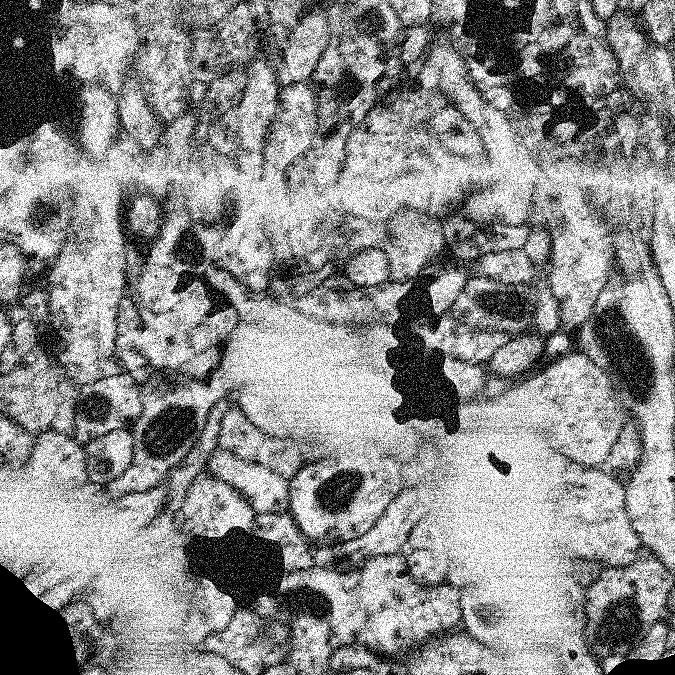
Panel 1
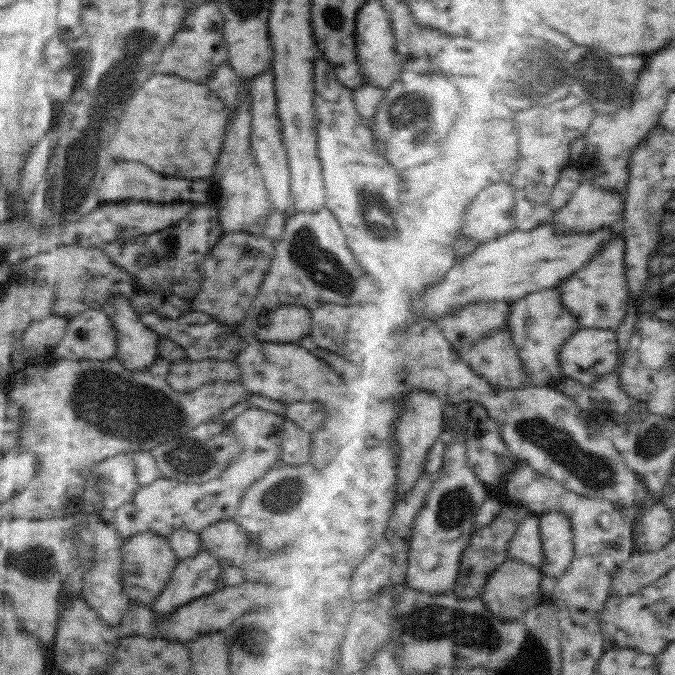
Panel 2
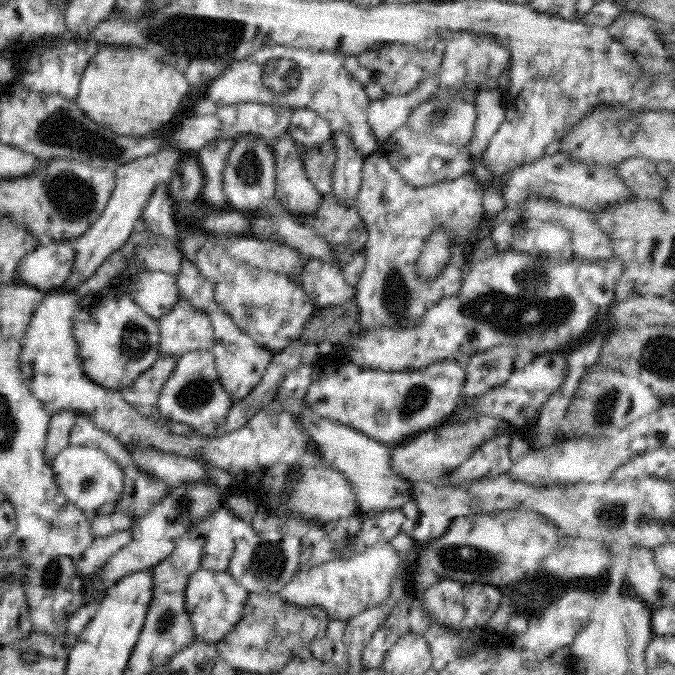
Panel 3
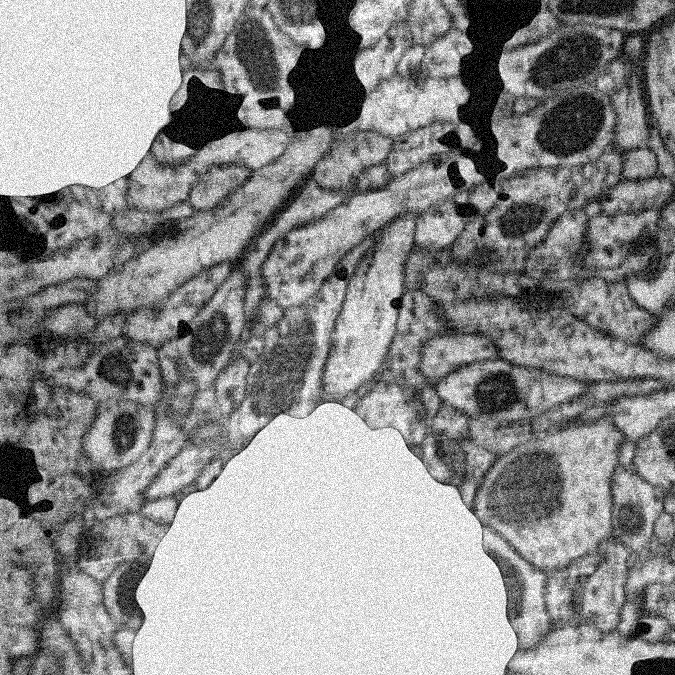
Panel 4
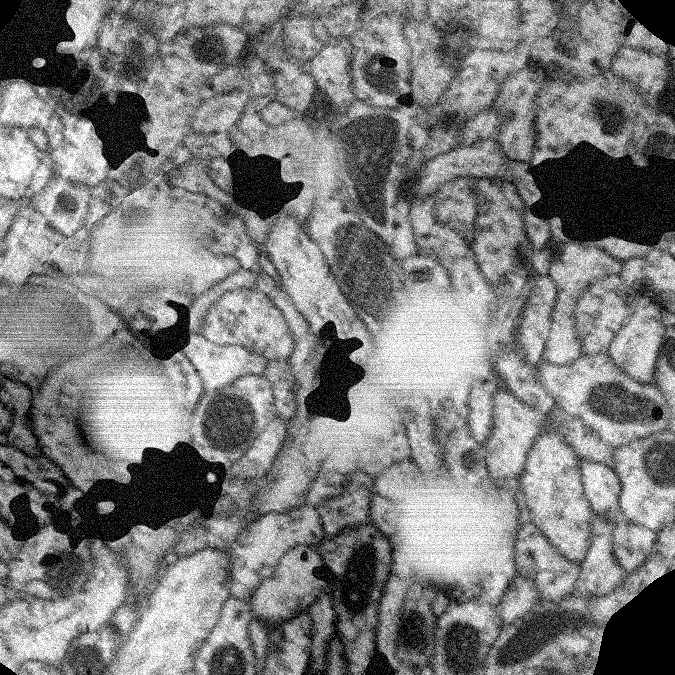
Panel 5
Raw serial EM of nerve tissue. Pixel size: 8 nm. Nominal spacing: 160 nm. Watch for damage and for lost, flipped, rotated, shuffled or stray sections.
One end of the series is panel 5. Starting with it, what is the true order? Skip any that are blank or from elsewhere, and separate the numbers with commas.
5, 4, 2, 1, 3

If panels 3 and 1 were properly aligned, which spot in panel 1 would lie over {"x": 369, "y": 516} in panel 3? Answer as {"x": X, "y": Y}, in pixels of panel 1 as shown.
{"x": 148, "y": 232}

